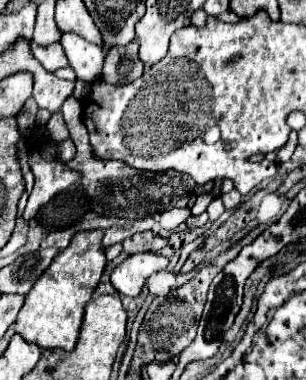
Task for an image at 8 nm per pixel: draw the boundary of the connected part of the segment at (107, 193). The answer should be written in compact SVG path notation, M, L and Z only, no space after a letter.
M69 97L63 103L61 113L71 133L71 139L77 147L75 157L67 163L67 167L81 175L81 179L77 181L77 187L85 193L87 199L91 199L93 211L105 217L115 215L123 219L145 219L149 215L163 213L171 207L187 207L189 197L195 187L195 181L189 175L177 173L171 169L165 173L149 173L149 171L133 169L125 165L123 161L103 161L103 159L99 161L92 157L89 133L81 121L81 103L75 97Z

